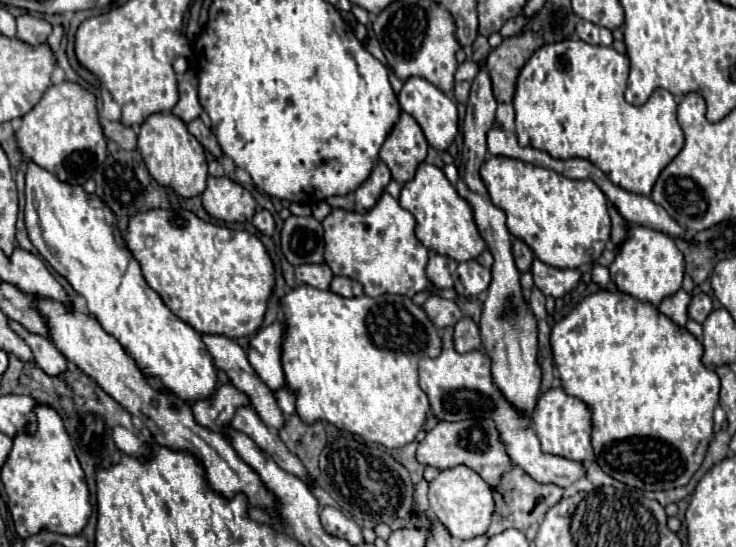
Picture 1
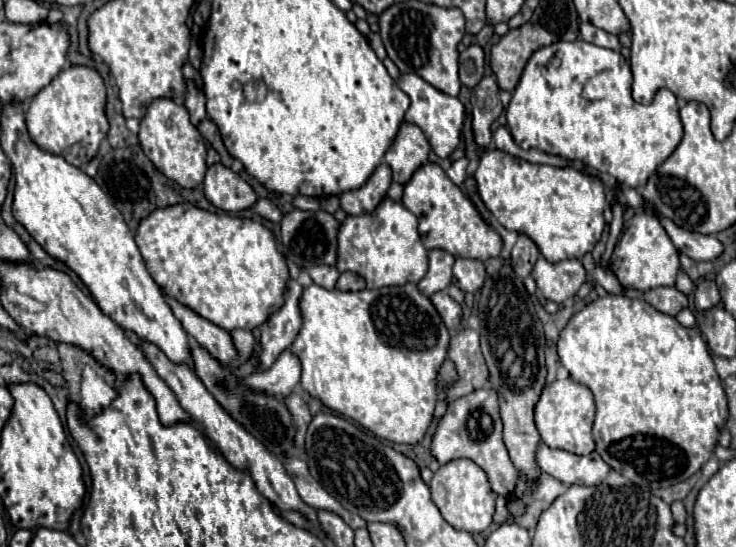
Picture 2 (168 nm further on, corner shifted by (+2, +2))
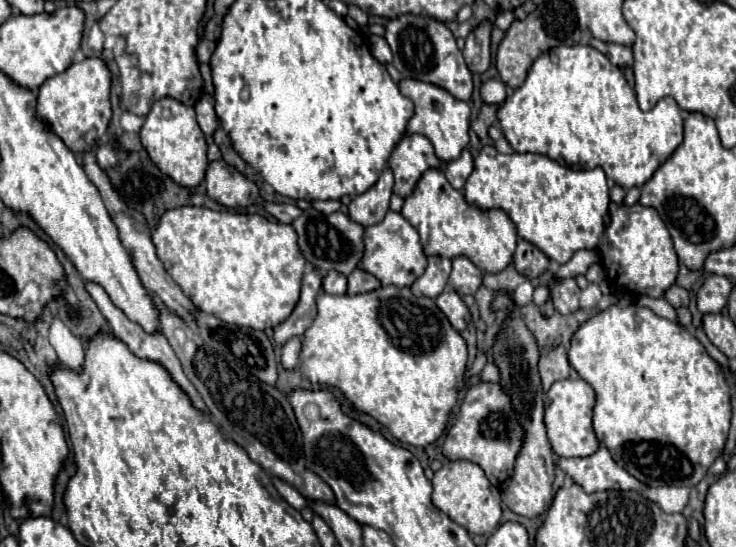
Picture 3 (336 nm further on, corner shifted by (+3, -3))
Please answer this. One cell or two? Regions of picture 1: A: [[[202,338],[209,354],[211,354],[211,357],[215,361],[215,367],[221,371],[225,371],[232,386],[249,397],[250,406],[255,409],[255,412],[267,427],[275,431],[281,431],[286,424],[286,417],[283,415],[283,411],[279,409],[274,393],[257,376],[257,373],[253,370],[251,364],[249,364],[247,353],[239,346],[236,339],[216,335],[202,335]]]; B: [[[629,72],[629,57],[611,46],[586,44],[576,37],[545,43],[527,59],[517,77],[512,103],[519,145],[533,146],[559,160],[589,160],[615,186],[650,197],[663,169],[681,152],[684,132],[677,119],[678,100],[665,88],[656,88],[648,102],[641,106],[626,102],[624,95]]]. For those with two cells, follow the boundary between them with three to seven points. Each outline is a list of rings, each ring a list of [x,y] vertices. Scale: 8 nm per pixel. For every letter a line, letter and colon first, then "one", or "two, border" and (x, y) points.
A: one
B: one

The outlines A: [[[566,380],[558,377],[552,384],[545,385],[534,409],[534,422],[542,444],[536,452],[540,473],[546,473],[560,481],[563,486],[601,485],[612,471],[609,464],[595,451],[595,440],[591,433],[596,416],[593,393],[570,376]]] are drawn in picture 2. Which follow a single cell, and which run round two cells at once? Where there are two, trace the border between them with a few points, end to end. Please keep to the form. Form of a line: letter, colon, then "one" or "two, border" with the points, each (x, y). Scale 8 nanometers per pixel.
A: two, border (542, 443), (544, 442), (550, 447), (564, 449), (577, 454), (586, 454), (594, 451)

